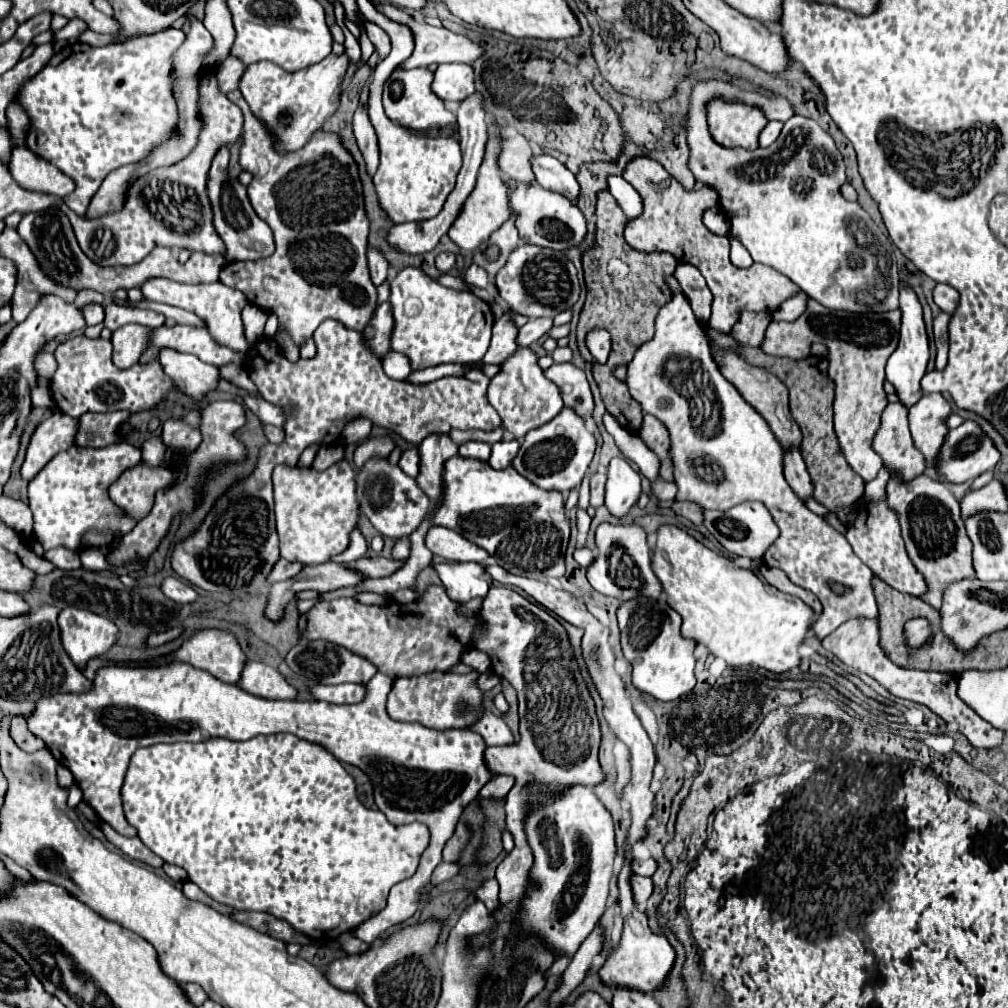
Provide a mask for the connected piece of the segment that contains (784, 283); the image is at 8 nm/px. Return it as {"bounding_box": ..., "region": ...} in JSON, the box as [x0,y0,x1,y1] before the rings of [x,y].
{"bounding_box":[624,156,800,312],"region":[[[646,156],[636,158],[626,166],[624,180],[634,186],[634,190],[642,196],[644,202],[642,216],[632,220],[626,228],[626,242],[640,252],[670,252],[678,258],[678,262],[682,256],[684,262],[702,270],[702,276],[706,278],[716,304],[726,304],[736,310],[774,312],[780,302],[800,292],[800,288],[790,282],[790,278],[764,264],[754,262],[750,268],[744,268],[750,270],[748,278],[748,274],[740,272],[740,268],[730,262],[728,238],[712,234],[702,222],[704,212],[718,206],[719,196],[712,188],[704,186],[700,190],[686,190],[658,162]]]}

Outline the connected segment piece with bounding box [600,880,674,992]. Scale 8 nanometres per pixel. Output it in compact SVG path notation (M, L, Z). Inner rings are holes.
M626 880L618 882L618 892L620 892L618 906L622 908L622 918L626 918L626 920L622 926L622 936L620 936L618 946L610 952L608 960L600 968L600 978L608 986L622 984L622 986L638 988L642 992L652 992L662 986L664 976L670 972L670 968L674 964L674 948L668 944L668 940L664 936L656 936L650 932L644 912L634 910L632 892L630 892L630 886Z

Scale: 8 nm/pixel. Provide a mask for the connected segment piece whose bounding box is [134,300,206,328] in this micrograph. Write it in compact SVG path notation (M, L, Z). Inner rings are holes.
M140 300L140 302L134 304L134 306L158 310L158 312L164 314L166 318L174 318L178 324L188 324L188 326L194 326L194 328L206 328L206 322L204 322L200 316L194 316L192 312L182 310L182 308L172 308L172 306L166 306L166 304L156 304L156 302L146 302L146 300Z

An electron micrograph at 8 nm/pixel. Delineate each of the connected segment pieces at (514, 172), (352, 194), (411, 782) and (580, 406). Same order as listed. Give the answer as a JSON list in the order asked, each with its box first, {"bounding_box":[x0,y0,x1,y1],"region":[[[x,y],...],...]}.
[{"bounding_box":[498,134,536,186],"region":[[[522,134],[506,138],[498,162],[504,176],[520,180],[530,186],[536,184],[536,176],[532,172],[532,148]]]},{"bounding_box":[220,90,378,348],"region":[[[234,90],[228,94],[228,98],[244,114],[244,144],[240,148],[240,164],[254,176],[254,180],[248,184],[248,196],[256,214],[274,232],[276,252],[268,258],[252,262],[248,260],[226,264],[220,272],[220,282],[240,290],[250,304],[262,308],[264,312],[276,314],[280,320],[280,332],[286,332],[296,344],[296,348],[300,348],[308,338],[312,338],[318,324],[326,318],[334,318],[344,326],[350,326],[352,330],[364,330],[378,308],[378,296],[366,264],[370,220],[364,210],[362,180],[354,156],[344,148],[340,134],[322,128],[316,130],[300,150],[280,152],[278,148],[274,148],[274,134],[260,118],[252,114],[242,94]]]},{"bounding_box":[28,662,494,944],"region":[[[174,662],[162,668],[124,668],[124,666],[108,666],[100,668],[94,680],[94,690],[86,694],[58,694],[54,698],[42,698],[36,702],[34,714],[28,718],[28,728],[36,738],[42,738],[52,756],[66,766],[84,794],[84,802],[94,808],[94,812],[110,824],[122,836],[134,836],[134,828],[126,822],[122,814],[120,786],[126,774],[126,766],[130,754],[134,754],[140,746],[150,746],[158,742],[200,742],[206,738],[234,738],[234,740],[250,740],[258,734],[278,734],[290,732],[298,738],[318,742],[328,748],[340,762],[348,762],[364,770],[374,784],[374,800],[380,812],[392,824],[410,824],[422,822],[430,828],[432,838],[428,850],[422,854],[418,870],[412,878],[406,878],[392,886],[388,904],[382,912],[362,922],[362,926],[354,928],[354,936],[366,944],[372,944],[384,930],[390,926],[408,920],[418,910],[418,890],[430,880],[432,870],[442,860],[442,848],[452,838],[454,826],[468,802],[472,802],[480,788],[488,784],[494,774],[488,770],[484,760],[486,742],[480,734],[472,730],[432,730],[418,722],[398,722],[392,720],[386,712],[386,686],[392,686],[392,680],[386,674],[376,672],[372,680],[366,684],[366,696],[358,704],[338,706],[330,702],[300,702],[300,700],[266,700],[244,692],[238,686],[230,686],[212,674],[206,674],[198,668],[186,666],[182,662]]]},{"bounding_box":[544,362,594,418],"region":[[[564,362],[564,364],[552,364],[544,374],[560,388],[564,406],[574,408],[578,414],[582,414],[582,418],[588,418],[592,414],[594,410],[592,392],[586,374],[580,368],[576,368],[570,362]]]}]

